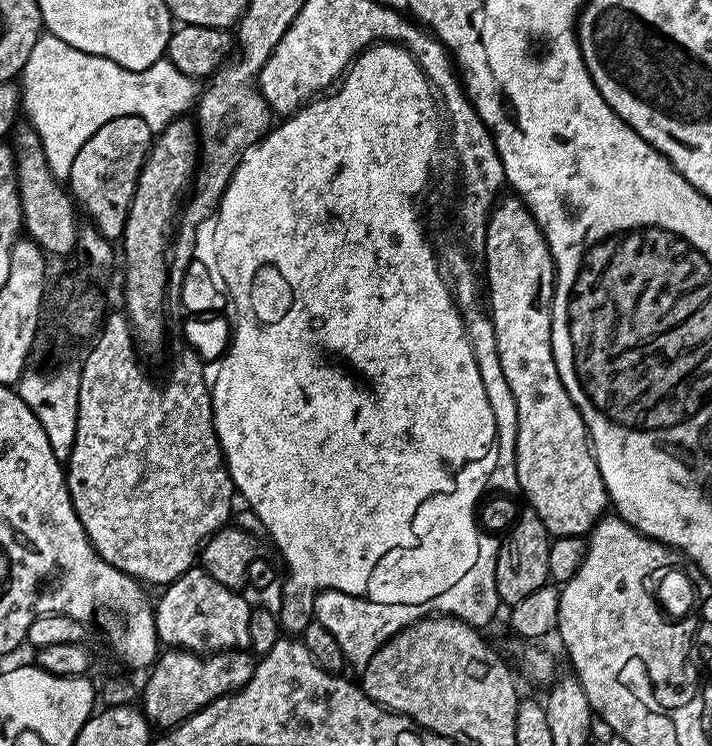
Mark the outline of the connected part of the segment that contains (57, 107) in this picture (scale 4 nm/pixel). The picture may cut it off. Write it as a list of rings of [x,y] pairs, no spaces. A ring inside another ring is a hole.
[[[41,34],[38,42],[34,42],[34,50],[30,50],[30,58],[26,58],[26,66],[18,77],[18,84],[22,89],[23,115],[30,121],[42,142],[50,174],[61,182],[67,181],[70,166],[74,166],[74,158],[78,158],[78,150],[82,150],[82,146],[86,146],[86,142],[90,142],[90,138],[98,134],[106,122],[123,116],[137,116],[146,122],[146,126],[150,126],[153,134],[159,134],[171,120],[183,117],[187,113],[184,111],[187,108],[189,111],[199,100],[202,91],[201,85],[196,85],[199,84],[197,77],[182,74],[182,70],[178,70],[178,66],[166,58],[135,72],[124,69],[108,58],[83,53],[49,34]]]

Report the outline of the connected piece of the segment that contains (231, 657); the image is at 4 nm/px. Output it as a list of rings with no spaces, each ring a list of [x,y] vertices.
[[[168,648],[156,657],[154,667],[147,673],[148,681],[142,684],[142,711],[149,725],[167,730],[188,720],[207,704],[214,703],[219,696],[236,692],[256,669],[257,657],[243,648],[231,648],[225,652],[185,652],[182,648]]]

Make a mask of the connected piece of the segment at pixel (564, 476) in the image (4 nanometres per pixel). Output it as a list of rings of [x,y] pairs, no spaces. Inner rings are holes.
[[[501,199],[491,209],[482,235],[485,260],[482,268],[486,273],[486,300],[490,305],[490,317],[497,339],[498,359],[502,362],[502,371],[518,410],[516,466],[519,491],[524,492],[528,499],[527,507],[536,512],[538,518],[542,518],[549,537],[587,537],[596,521],[609,511],[608,491],[602,482],[602,474],[598,470],[598,462],[588,438],[588,428],[582,422],[582,414],[578,406],[570,402],[570,394],[566,394],[566,386],[562,386],[562,378],[558,378],[558,366],[554,366],[550,330],[556,264],[552,261],[544,231],[528,213],[524,201],[511,199]]]

